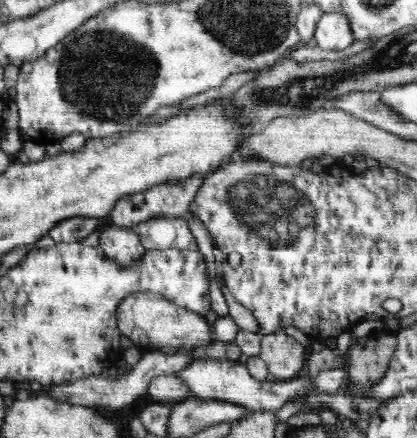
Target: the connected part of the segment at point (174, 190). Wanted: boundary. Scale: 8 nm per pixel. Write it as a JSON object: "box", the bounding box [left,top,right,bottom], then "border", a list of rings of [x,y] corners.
{"box":[108,173,203,229],"border":[[[196,173],[195,177],[185,179],[184,182],[168,182],[167,185],[154,186],[150,190],[127,194],[126,197],[119,198],[115,202],[114,208],[108,214],[110,220],[112,220],[112,224],[118,227],[132,229],[138,223],[159,217],[160,215],[164,215],[165,217],[187,218],[189,203],[196,196],[196,192],[200,190],[203,178],[200,177],[200,173]]]}

